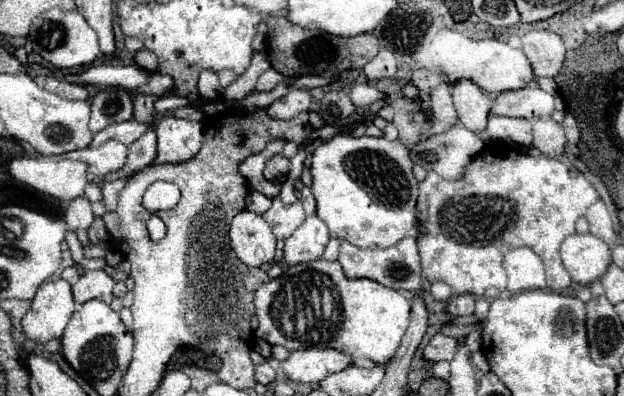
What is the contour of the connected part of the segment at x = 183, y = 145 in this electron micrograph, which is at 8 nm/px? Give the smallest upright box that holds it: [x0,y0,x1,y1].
[155,116,203,164]

